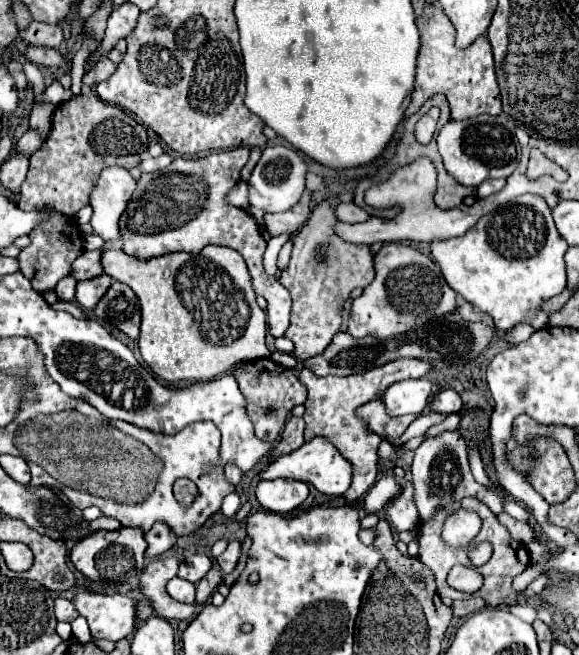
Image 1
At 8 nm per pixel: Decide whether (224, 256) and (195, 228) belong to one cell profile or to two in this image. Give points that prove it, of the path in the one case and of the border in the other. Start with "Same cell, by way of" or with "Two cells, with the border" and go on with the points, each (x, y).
Two cells, with the border (166, 255), (177, 252), (188, 252), (192, 255), (197, 255), (206, 245), (230, 247), (230, 249), (238, 251), (245, 259), (252, 285)

